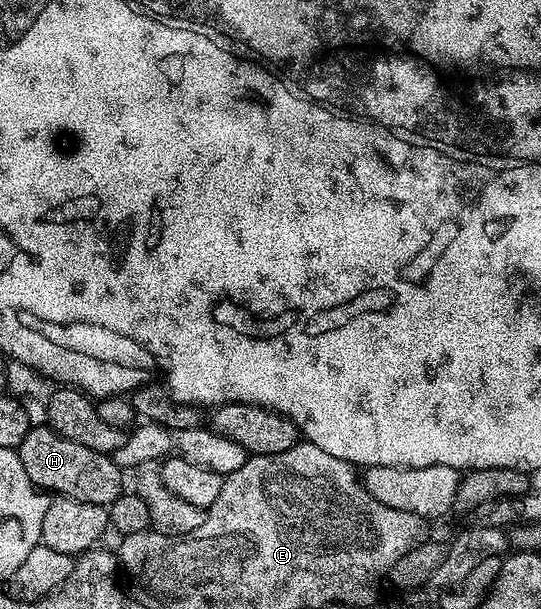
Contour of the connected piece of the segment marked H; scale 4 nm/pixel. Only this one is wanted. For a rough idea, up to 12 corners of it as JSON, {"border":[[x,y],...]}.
{"border":[[48,424],[17,452],[48,494],[109,507],[125,492],[114,456]]}

